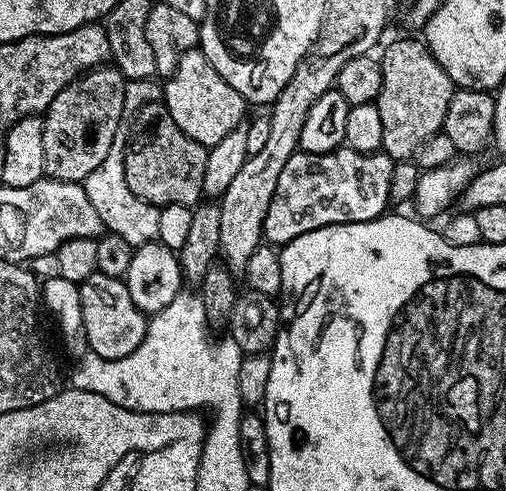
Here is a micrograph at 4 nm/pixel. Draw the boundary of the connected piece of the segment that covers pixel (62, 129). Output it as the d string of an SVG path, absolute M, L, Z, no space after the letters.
M105 64L86 71L54 96L42 115L42 156L47 177L57 178L60 182L83 183L90 172L102 164L115 134L122 130L120 121L126 118L126 86L124 73L115 65Z

